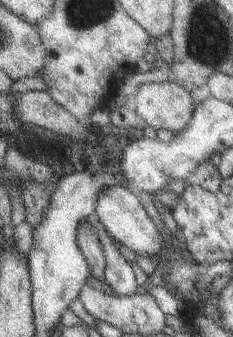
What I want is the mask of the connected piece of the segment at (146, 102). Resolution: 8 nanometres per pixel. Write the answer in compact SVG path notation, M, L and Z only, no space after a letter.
M177 82L141 84L133 94L136 96L135 117L141 117L155 129L166 128L176 133L182 133L192 123L198 107L192 92Z

